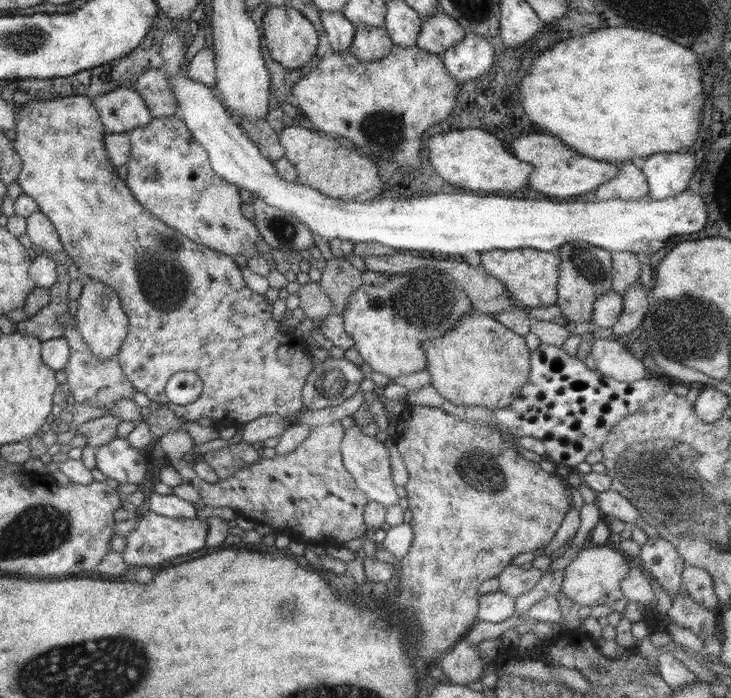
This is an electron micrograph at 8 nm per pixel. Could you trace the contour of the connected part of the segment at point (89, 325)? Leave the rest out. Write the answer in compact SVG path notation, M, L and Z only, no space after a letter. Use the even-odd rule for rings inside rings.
M80 274L79 279L84 284L84 288L77 300L79 304L76 316L77 326L94 357L100 361L108 361L110 358L117 357L122 342L128 336L128 314L124 312L118 294L108 284L94 280L86 274Z

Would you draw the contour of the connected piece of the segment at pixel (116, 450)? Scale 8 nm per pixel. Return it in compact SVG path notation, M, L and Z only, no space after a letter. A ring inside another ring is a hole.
M114 437L96 451L97 468L107 478L116 479L119 483L132 483L140 488L147 489L148 479L146 473L149 467L149 456L145 451L134 448L125 438Z

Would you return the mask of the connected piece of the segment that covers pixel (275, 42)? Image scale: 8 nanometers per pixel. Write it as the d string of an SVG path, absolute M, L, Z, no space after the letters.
M288 6L268 7L264 13L264 40L267 42L271 57L288 71L300 69L310 62L319 45L319 34L309 18L295 8Z

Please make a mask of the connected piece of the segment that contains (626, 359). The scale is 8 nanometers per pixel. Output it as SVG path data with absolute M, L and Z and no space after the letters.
M606 338L594 339L592 358L598 364L601 374L620 382L634 382L649 376L642 359L636 359L624 344Z

